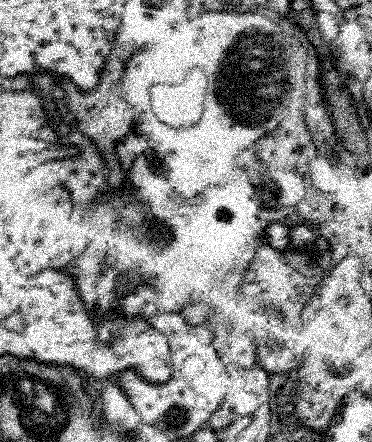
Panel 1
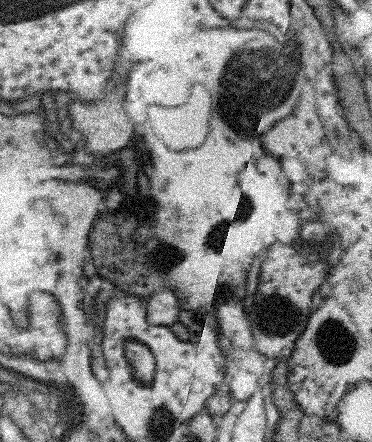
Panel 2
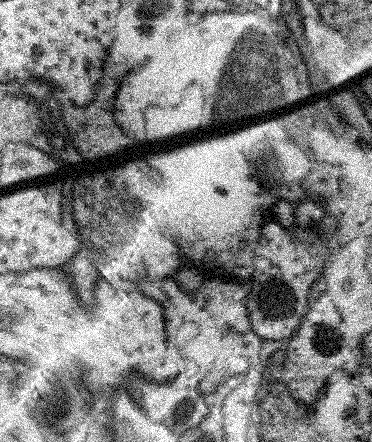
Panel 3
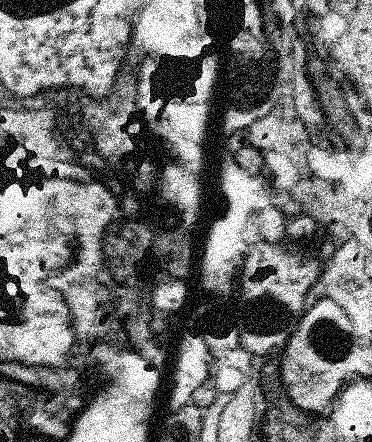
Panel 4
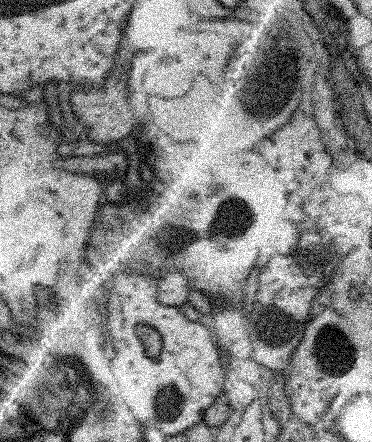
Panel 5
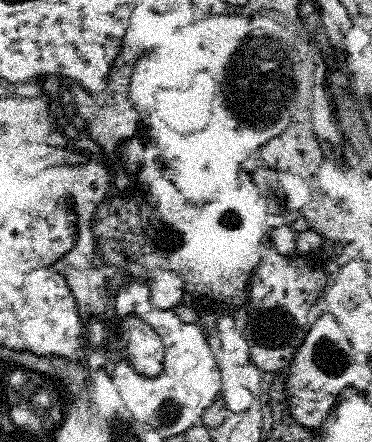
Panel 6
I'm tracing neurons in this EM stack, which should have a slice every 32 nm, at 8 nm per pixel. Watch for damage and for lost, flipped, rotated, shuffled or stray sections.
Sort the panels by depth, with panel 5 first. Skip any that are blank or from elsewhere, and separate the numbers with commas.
5, 2, 4, 6, 1, 3

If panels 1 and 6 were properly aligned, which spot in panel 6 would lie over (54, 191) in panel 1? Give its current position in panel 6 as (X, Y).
(62, 193)

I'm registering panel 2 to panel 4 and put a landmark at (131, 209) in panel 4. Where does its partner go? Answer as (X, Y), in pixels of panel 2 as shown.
(116, 202)

